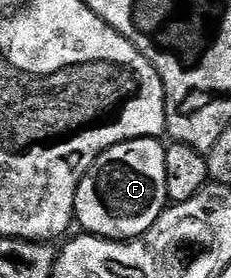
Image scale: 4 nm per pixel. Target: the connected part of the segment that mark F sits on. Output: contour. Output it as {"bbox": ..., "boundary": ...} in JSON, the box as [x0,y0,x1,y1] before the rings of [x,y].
{"bbox":[75,137,170,241],"boundary":[[[140,137],[134,141],[124,141],[112,145],[95,159],[95,163],[87,171],[87,175],[79,183],[79,191],[75,195],[76,224],[82,225],[86,234],[95,237],[108,237],[110,241],[129,241],[142,237],[165,212],[170,204],[167,195],[167,163],[165,162],[166,146],[155,137]]]}

